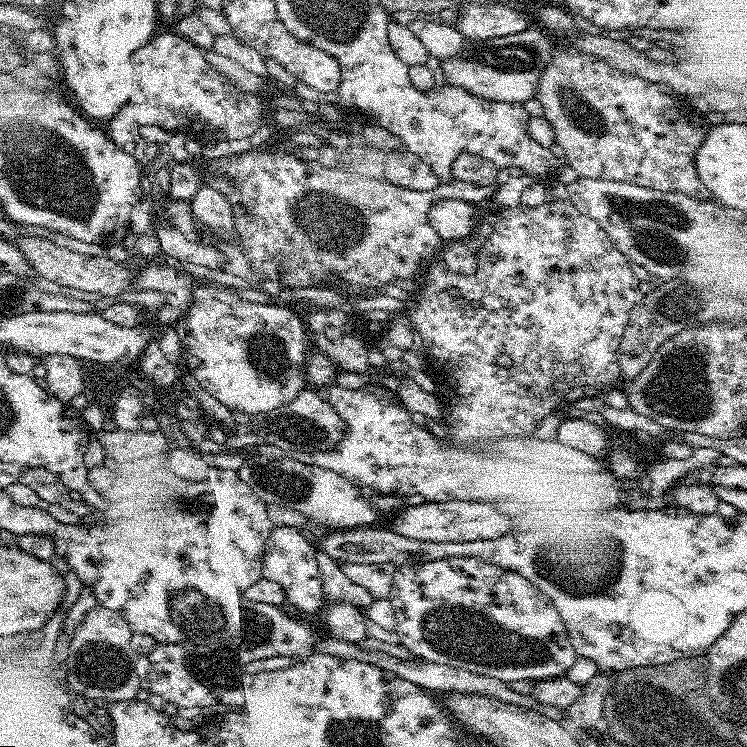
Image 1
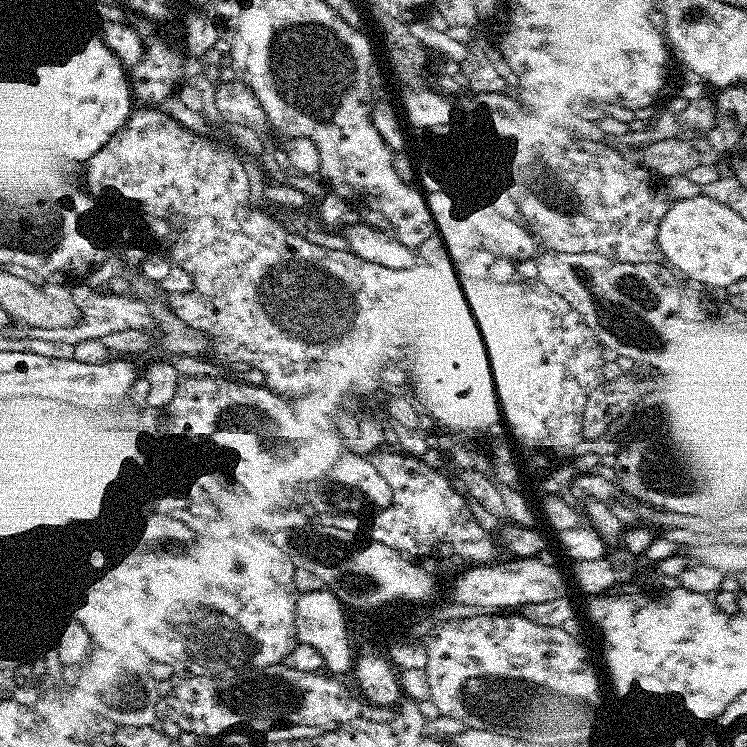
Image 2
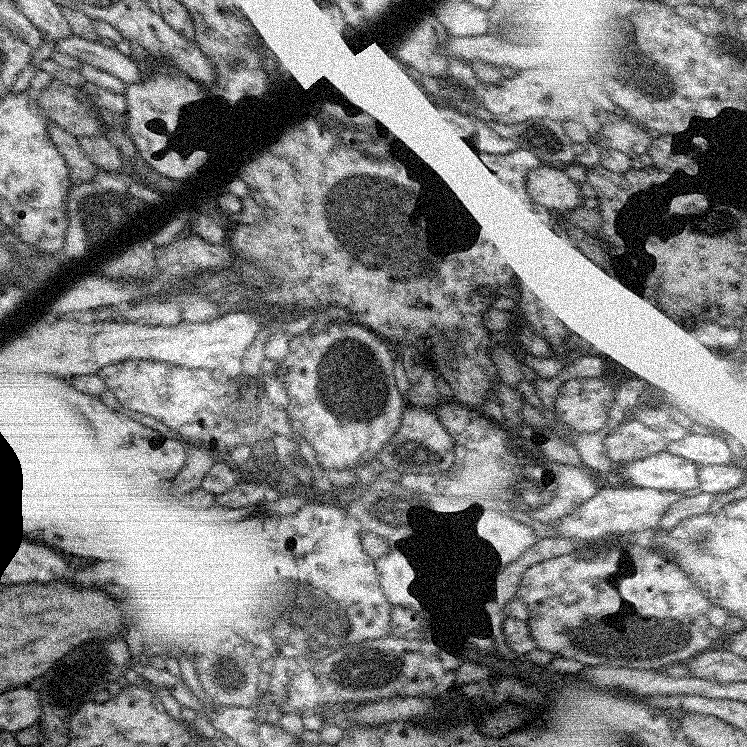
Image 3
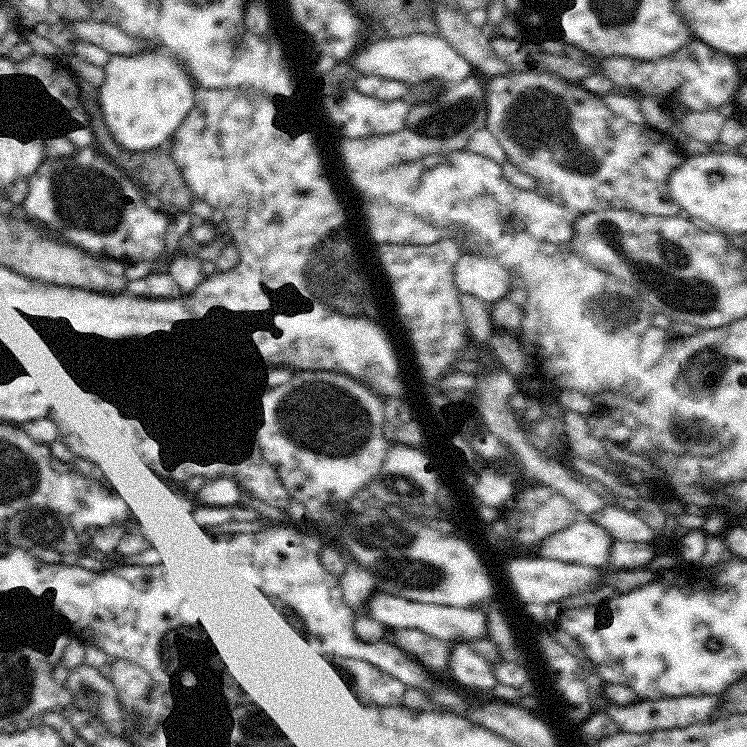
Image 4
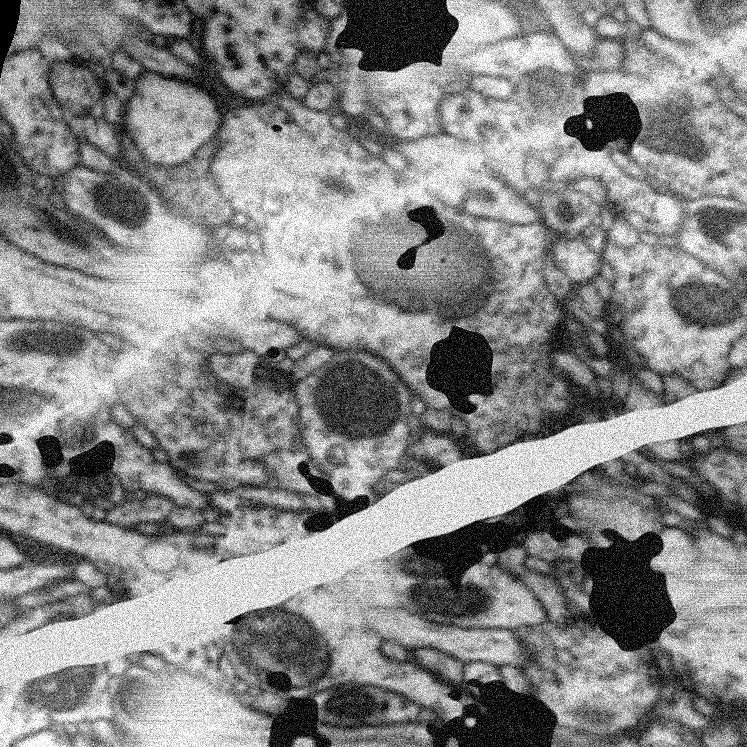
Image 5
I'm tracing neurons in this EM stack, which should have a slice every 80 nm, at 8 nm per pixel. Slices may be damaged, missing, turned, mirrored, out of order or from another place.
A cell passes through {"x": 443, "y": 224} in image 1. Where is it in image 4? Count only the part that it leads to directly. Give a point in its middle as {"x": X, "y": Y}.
{"x": 477, "y": 275}

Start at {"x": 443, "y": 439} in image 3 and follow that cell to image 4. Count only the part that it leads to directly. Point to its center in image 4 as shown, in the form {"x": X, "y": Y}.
{"x": 409, "y": 476}

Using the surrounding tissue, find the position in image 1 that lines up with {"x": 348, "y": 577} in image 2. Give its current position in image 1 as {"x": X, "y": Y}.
{"x": 317, "y": 513}

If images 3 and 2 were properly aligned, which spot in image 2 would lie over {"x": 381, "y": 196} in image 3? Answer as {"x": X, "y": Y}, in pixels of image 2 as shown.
{"x": 309, "y": 274}

